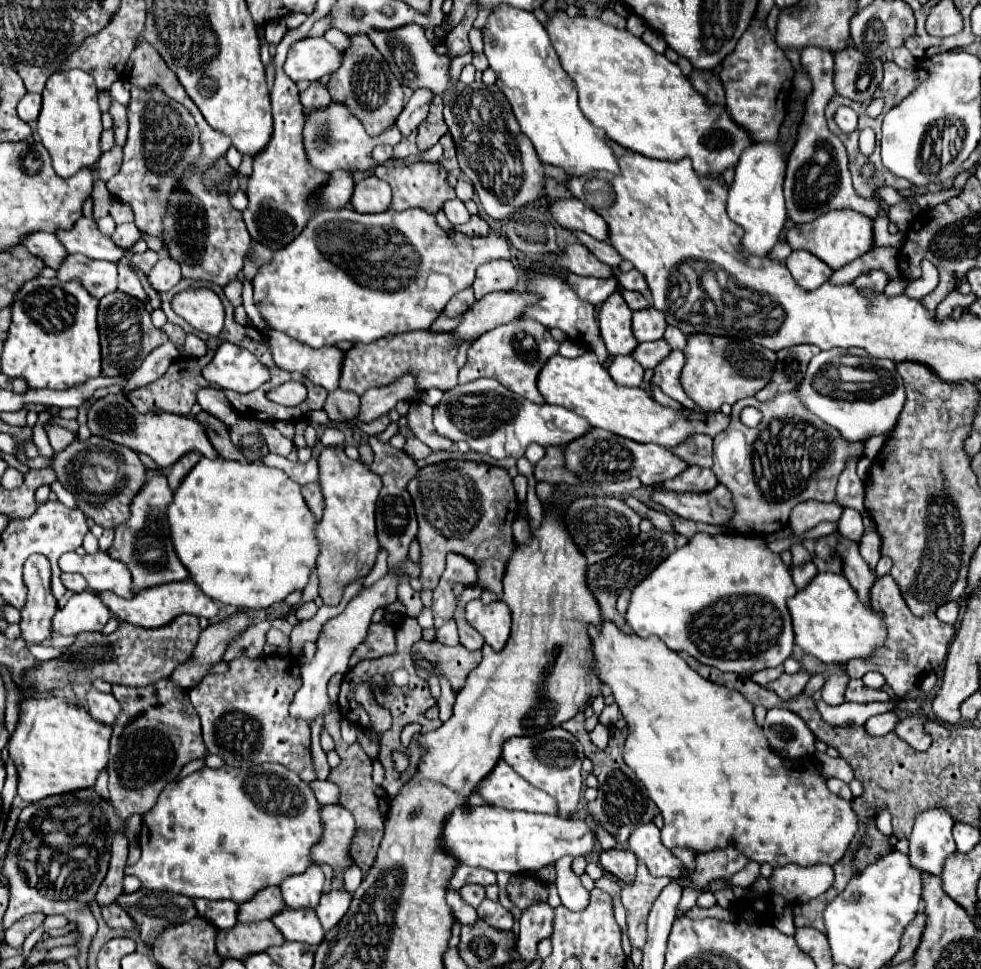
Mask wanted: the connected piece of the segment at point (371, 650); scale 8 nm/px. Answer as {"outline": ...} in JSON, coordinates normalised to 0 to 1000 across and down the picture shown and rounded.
{"outline":[[[384,642],[376,646],[372,663],[368,663],[356,679],[356,689],[360,689],[370,679],[386,679],[403,673],[403,650],[397,642]]]}

